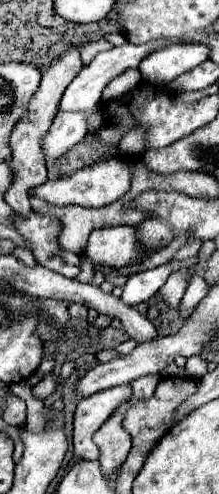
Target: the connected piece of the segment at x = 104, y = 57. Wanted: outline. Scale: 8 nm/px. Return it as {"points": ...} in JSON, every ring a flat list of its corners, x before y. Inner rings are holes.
{"points":[[165,38,165,40,155,40,155,42,147,42,147,44,123,44,119,48,113,48,113,50,107,50,107,52,101,52,97,54,97,58,85,66,77,78,67,86,67,90,63,92,63,98,59,102,59,112,83,112,87,114,87,124,89,124,89,132,97,132,101,126,103,126,103,118,99,114,99,102,101,102,101,92,103,88,107,86,107,82,111,78,115,78,117,74,121,74,123,70,127,68,137,68,139,66,139,60,147,58,147,54,163,48,163,46,171,46,171,44,181,44,181,40,171,40,171,38]]}

